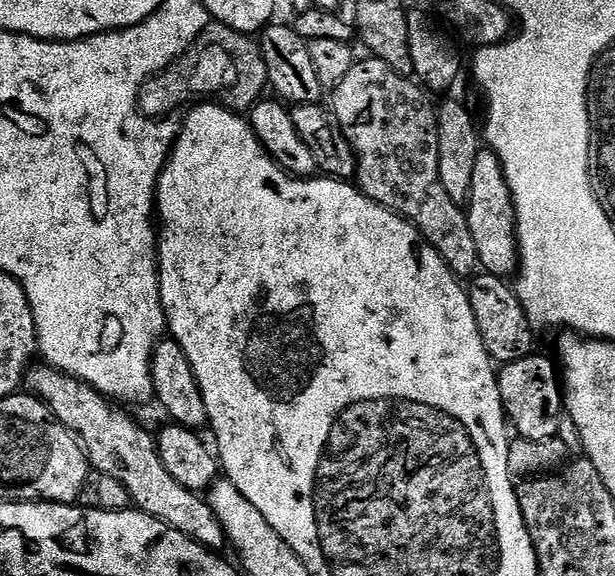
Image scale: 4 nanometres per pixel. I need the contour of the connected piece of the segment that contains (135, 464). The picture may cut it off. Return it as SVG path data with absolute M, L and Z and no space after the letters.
M46 364L32 365L27 371L25 386L51 409L51 415L64 428L79 439L91 470L105 472L129 488L134 509L169 524L169 528L177 528L177 532L200 542L209 550L219 552L222 546L228 545L227 533L221 528L210 501L202 493L184 488L169 476L165 464L161 464L153 434L142 430L125 411L118 410L123 408L107 395Z

